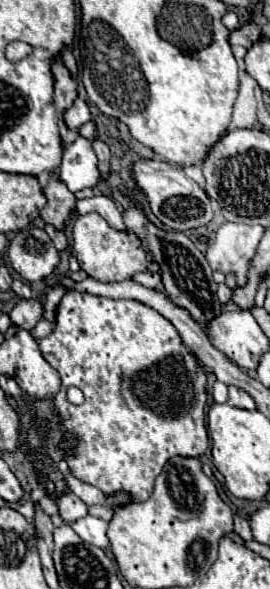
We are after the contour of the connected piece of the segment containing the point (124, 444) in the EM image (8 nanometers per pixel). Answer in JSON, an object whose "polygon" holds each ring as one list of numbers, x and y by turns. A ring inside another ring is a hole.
{"polygon":[[67,291,57,307,55,331,41,339,39,347,45,351,45,361,61,375,61,389,53,403,59,427,69,439,61,441,59,447,65,451,69,469,77,479,101,489,105,495,127,493,133,503,143,503,149,499,157,475,171,457,201,457,209,447,203,413,207,403,207,375,195,355,181,341,175,325,155,309,139,301,115,301,89,293],[125,369,147,373,151,379,151,393,147,395,141,391,133,401,125,401,121,395],[71,385,83,391,85,401,81,405,69,403,67,387]]}

